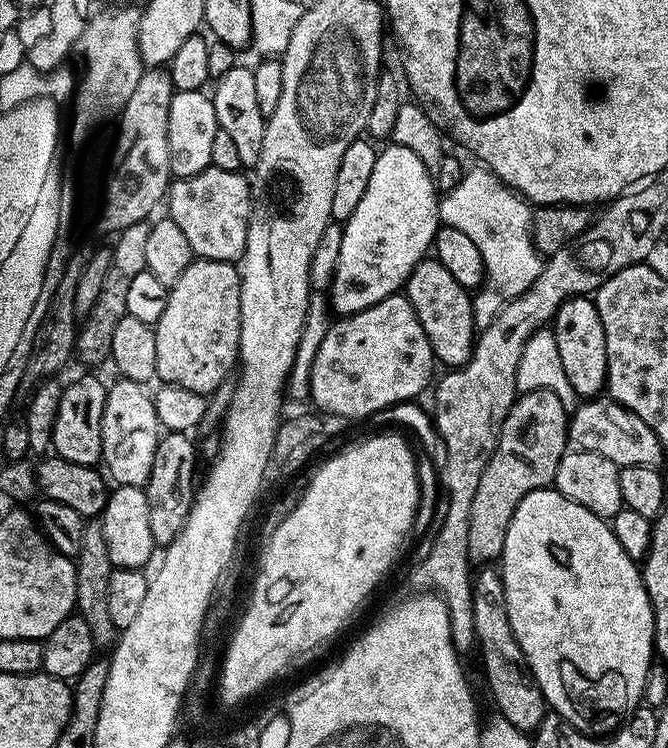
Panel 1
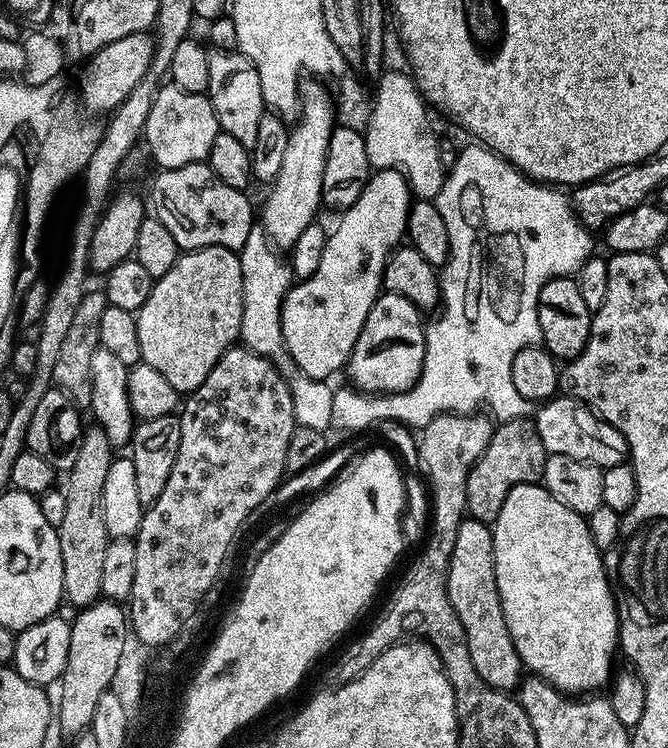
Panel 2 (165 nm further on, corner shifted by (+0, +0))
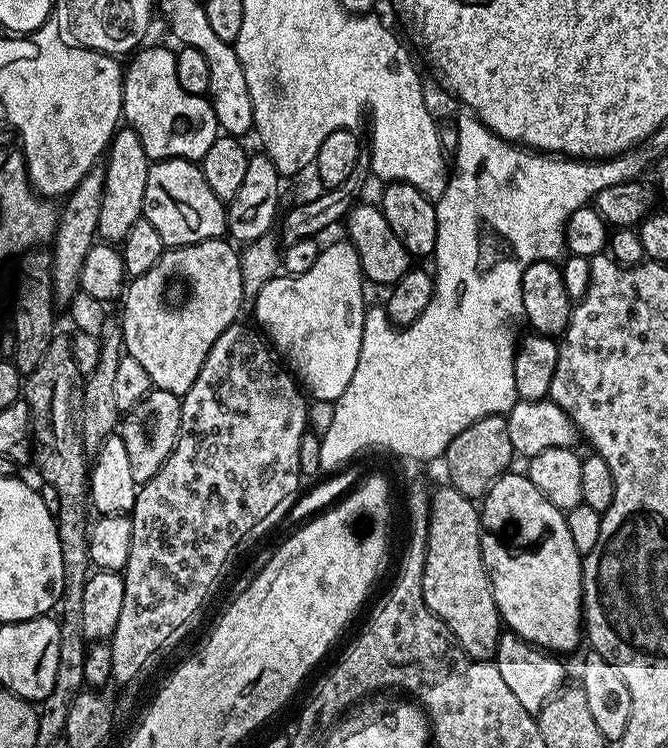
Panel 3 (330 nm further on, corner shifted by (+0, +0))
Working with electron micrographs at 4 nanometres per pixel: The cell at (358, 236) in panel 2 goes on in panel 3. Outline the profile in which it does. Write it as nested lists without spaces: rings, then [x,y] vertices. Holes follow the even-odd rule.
[[[341,238],[337,244],[329,248],[327,245],[321,251],[318,262],[314,262],[306,274],[277,274],[254,298],[255,323],[259,331],[283,357],[303,391],[313,401],[335,402],[346,386],[350,386],[350,378],[354,378],[354,366],[358,366],[358,354],[362,350],[366,311],[364,287],[366,281],[358,250],[347,239]]]

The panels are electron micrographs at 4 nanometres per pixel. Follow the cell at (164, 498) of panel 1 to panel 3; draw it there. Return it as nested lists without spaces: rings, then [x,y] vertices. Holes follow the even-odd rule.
[[[153,388],[129,412],[123,413],[118,425],[118,434],[126,442],[126,454],[130,457],[130,474],[139,486],[154,478],[158,470],[170,458],[174,446],[180,437],[180,402],[181,397],[170,394],[161,388]]]

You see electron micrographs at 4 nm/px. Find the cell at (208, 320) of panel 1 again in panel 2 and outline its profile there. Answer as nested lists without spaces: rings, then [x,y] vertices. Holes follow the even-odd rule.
[[[194,248],[180,254],[169,272],[152,285],[149,297],[135,313],[143,363],[154,366],[181,394],[198,390],[218,358],[237,343],[242,322],[242,266],[233,249]]]

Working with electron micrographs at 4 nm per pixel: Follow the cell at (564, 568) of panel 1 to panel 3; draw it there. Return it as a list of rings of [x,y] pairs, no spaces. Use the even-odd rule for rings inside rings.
[[[509,470],[499,476],[488,493],[482,497],[480,509],[480,545],[482,558],[492,583],[494,602],[500,611],[503,627],[521,636],[526,642],[552,654],[572,652],[582,644],[582,609],[584,587],[582,586],[582,554],[570,538],[568,517],[554,506],[528,480],[527,475]]]

